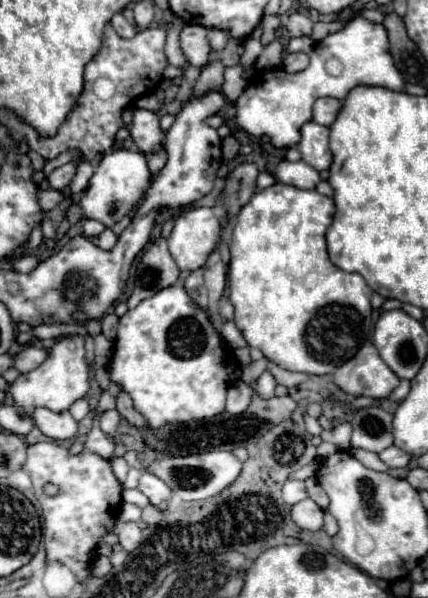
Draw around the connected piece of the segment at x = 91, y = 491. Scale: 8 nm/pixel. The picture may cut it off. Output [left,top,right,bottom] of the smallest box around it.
[22,442,122,582]

